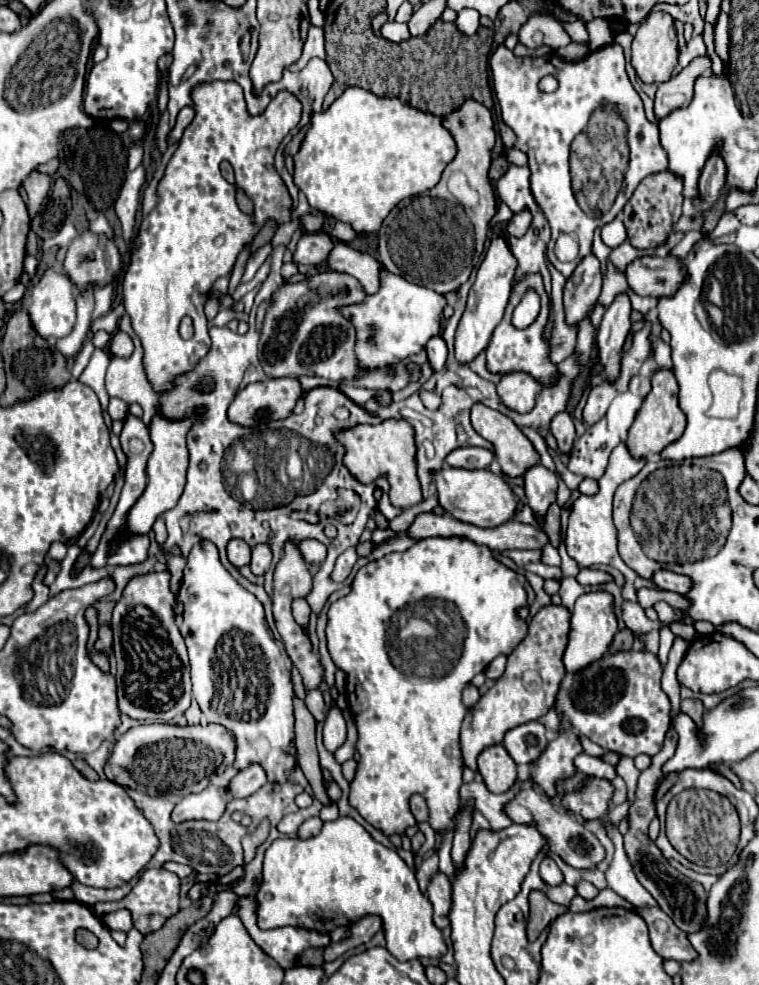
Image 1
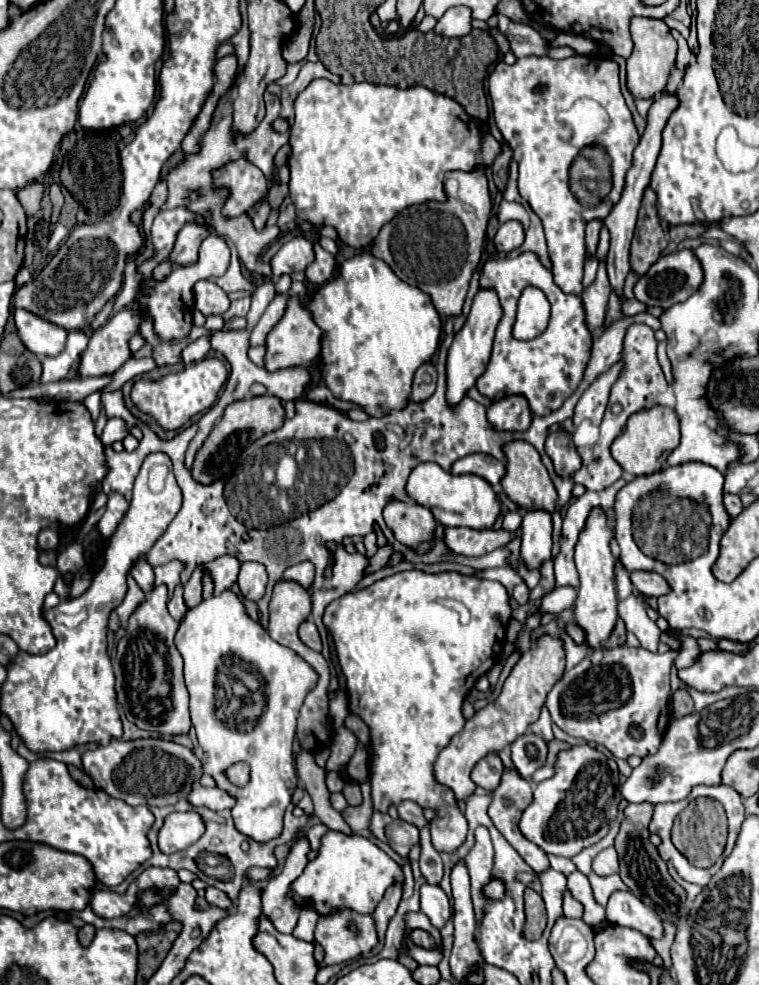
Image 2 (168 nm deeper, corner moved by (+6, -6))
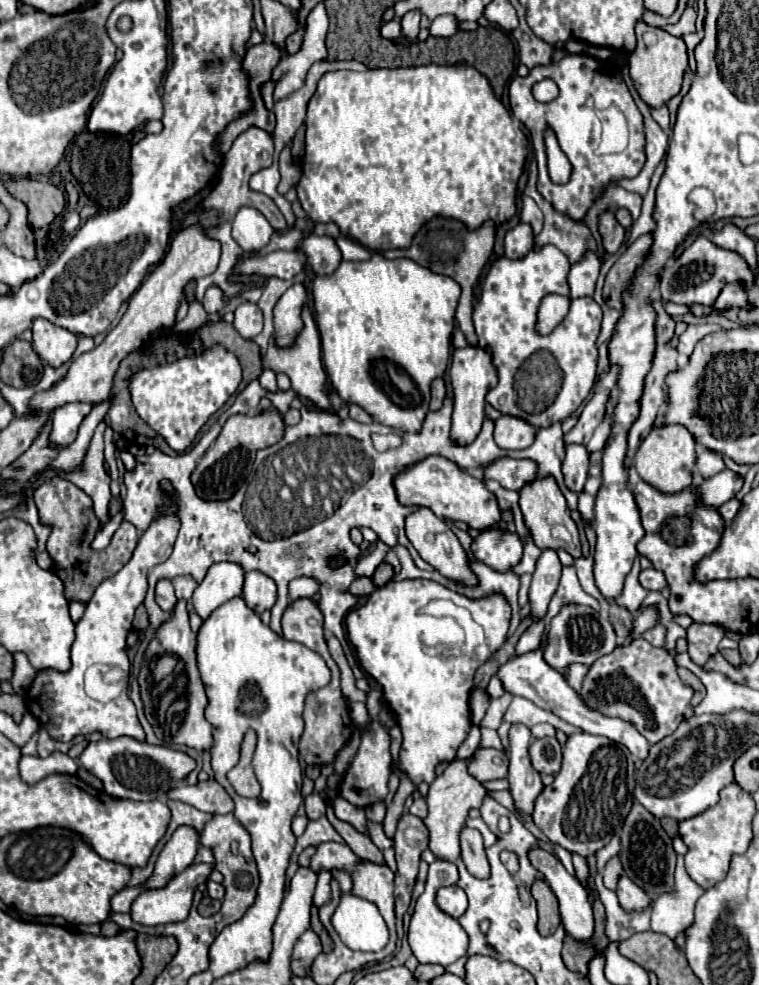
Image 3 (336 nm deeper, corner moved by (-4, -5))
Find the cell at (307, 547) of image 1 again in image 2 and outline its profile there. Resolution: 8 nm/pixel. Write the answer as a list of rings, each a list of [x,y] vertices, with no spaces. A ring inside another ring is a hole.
[[[304,561],[304,563],[298,563],[298,565],[292,565],[290,569],[284,571],[284,581],[294,581],[298,585],[302,585],[304,589],[308,589],[314,581],[314,565],[310,561]]]

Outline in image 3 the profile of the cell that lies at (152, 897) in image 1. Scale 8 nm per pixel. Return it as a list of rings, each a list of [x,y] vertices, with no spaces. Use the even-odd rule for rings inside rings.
[[[144,882],[138,884],[138,886],[134,886],[134,888],[124,888],[124,890],[116,892],[116,894],[112,896],[112,900],[110,900],[112,912],[126,912],[126,914],[128,914],[134,898],[136,898],[140,892],[144,892]]]

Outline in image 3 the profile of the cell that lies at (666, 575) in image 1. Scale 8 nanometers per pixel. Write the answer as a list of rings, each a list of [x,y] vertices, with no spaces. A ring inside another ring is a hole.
[[[654,568],[640,572],[640,584],[646,590],[664,590],[668,586],[666,576],[660,570],[654,570]]]

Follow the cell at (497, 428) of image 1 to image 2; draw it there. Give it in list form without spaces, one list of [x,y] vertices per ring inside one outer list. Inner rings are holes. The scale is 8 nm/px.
[[[512,441],[510,445],[504,447],[506,457],[508,457],[508,465],[506,465],[506,475],[502,479],[502,489],[508,495],[510,501],[514,501],[522,511],[548,511],[554,513],[556,511],[556,491],[554,485],[548,477],[546,467],[542,467],[540,455],[538,451],[534,451],[534,447],[530,447],[530,443],[526,441]]]

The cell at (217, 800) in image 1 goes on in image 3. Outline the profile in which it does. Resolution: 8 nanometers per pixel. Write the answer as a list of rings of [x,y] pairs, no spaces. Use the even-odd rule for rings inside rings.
[[[178,826],[172,838],[162,848],[162,854],[156,860],[154,874],[148,878],[146,888],[160,888],[170,878],[186,870],[200,846],[200,832],[192,826]]]

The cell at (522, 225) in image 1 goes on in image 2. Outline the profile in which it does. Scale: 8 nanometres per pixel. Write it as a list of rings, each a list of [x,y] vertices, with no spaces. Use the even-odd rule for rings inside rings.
[[[506,221],[500,225],[494,245],[500,253],[510,253],[512,249],[518,249],[524,243],[524,227],[520,221]]]

